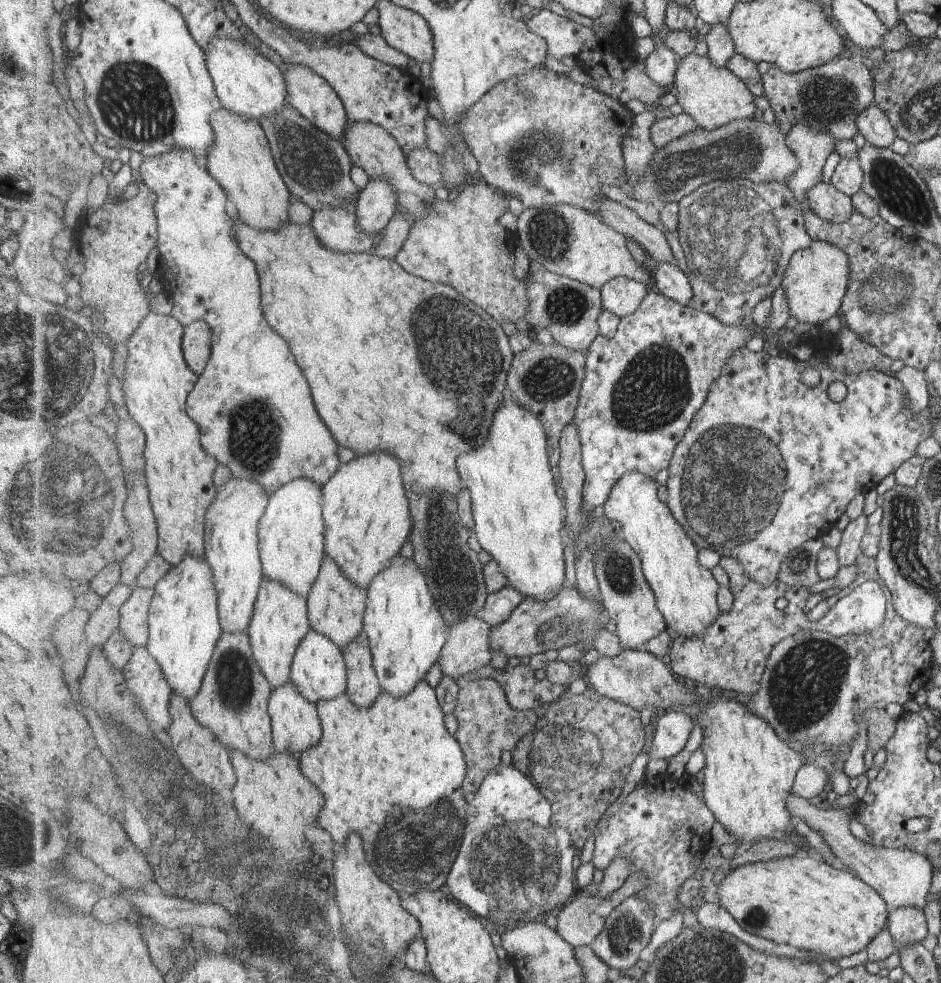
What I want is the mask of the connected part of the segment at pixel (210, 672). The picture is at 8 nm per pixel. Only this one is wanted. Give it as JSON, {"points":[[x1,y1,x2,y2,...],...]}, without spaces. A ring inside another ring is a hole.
{"points":[[249,629,237,632,223,631,207,667,201,688,190,703,197,720,201,724,212,728,226,744,226,747,229,748,229,751,241,750,243,753,249,752,249,756,256,759,270,759,270,756,275,753,272,716,270,715,272,691,273,686,264,675,260,662,254,655]]}

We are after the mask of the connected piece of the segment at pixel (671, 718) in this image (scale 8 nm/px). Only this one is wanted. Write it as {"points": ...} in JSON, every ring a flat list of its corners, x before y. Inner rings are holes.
{"points":[[673,708,658,717,649,756,667,760,677,756,687,746,695,720,685,708]]}

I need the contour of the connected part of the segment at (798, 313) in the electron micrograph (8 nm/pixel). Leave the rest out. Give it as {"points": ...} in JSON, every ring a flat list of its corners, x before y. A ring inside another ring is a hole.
{"points":[[812,241,809,248,797,251,788,271,783,276,783,287,789,297,792,316,801,322,821,325,831,316,845,315,845,295,848,294,848,284,852,264,848,252,837,245,825,241]]}

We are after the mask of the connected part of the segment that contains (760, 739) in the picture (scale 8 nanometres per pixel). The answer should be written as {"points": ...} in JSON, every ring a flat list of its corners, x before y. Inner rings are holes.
{"points":[[720,692,720,696,712,698,699,714,699,726,704,732,701,748,706,759,702,772,703,796,706,805,713,811,716,820,722,822,725,828,736,838,741,839,741,847,748,842,771,839,780,830,785,836,795,826,795,819,788,809,788,796,792,793,796,774,804,765,803,755,795,752,778,732,762,716,754,713,747,704,741,704,734,699,735,695]]}

